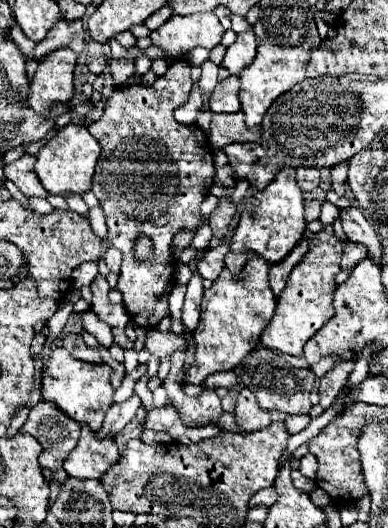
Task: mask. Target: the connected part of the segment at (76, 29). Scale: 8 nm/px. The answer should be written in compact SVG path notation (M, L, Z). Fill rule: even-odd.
M60 18L52 26L48 36L42 42L36 44L34 58L40 60L42 56L52 52L54 48L62 48L62 46L68 46L74 52L82 52L84 50L86 40L84 40L84 22L82 20L64 20L64 18Z

